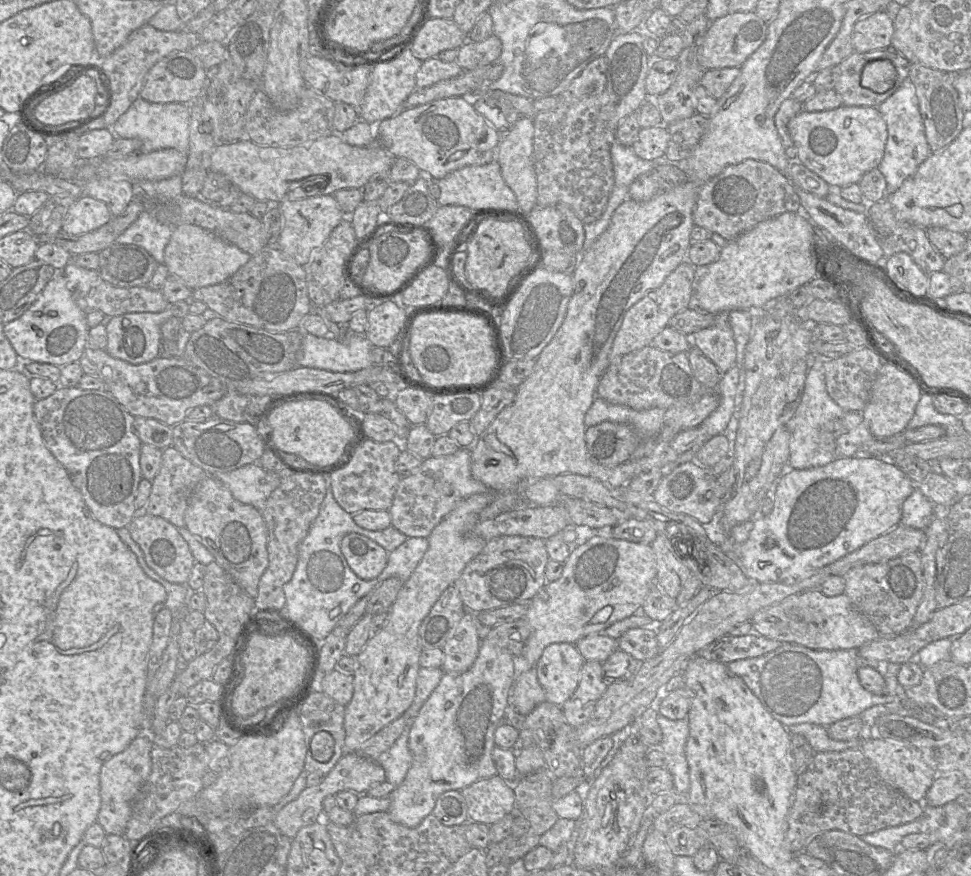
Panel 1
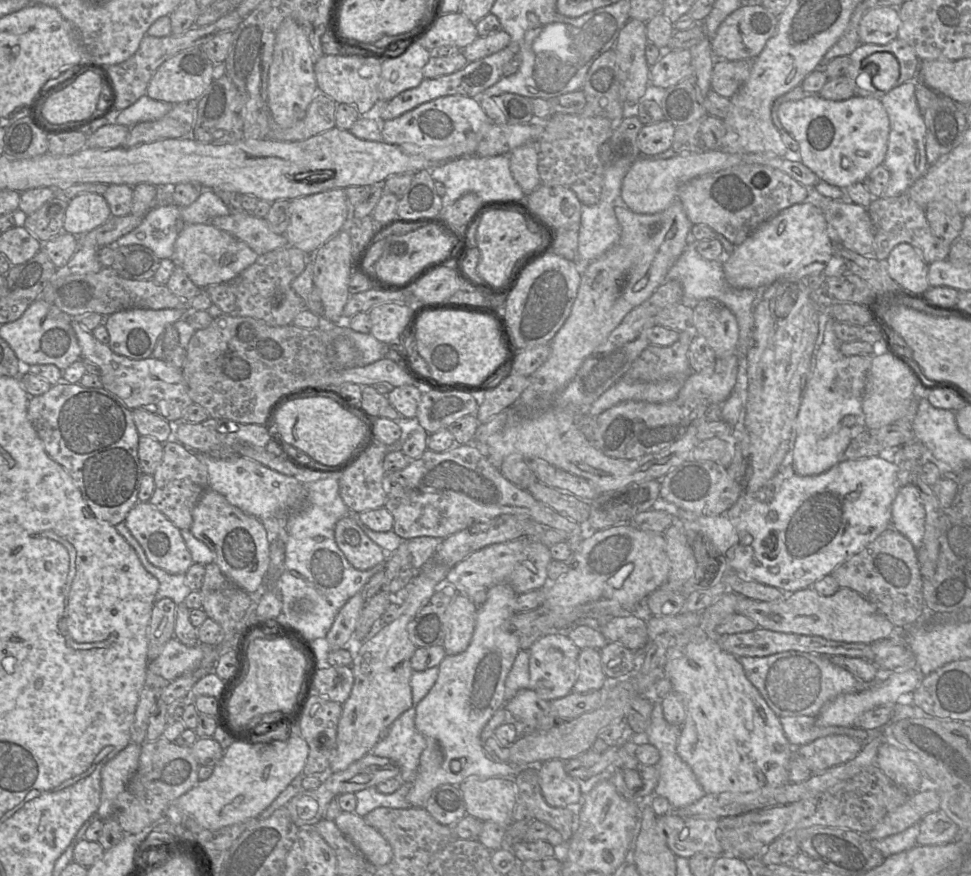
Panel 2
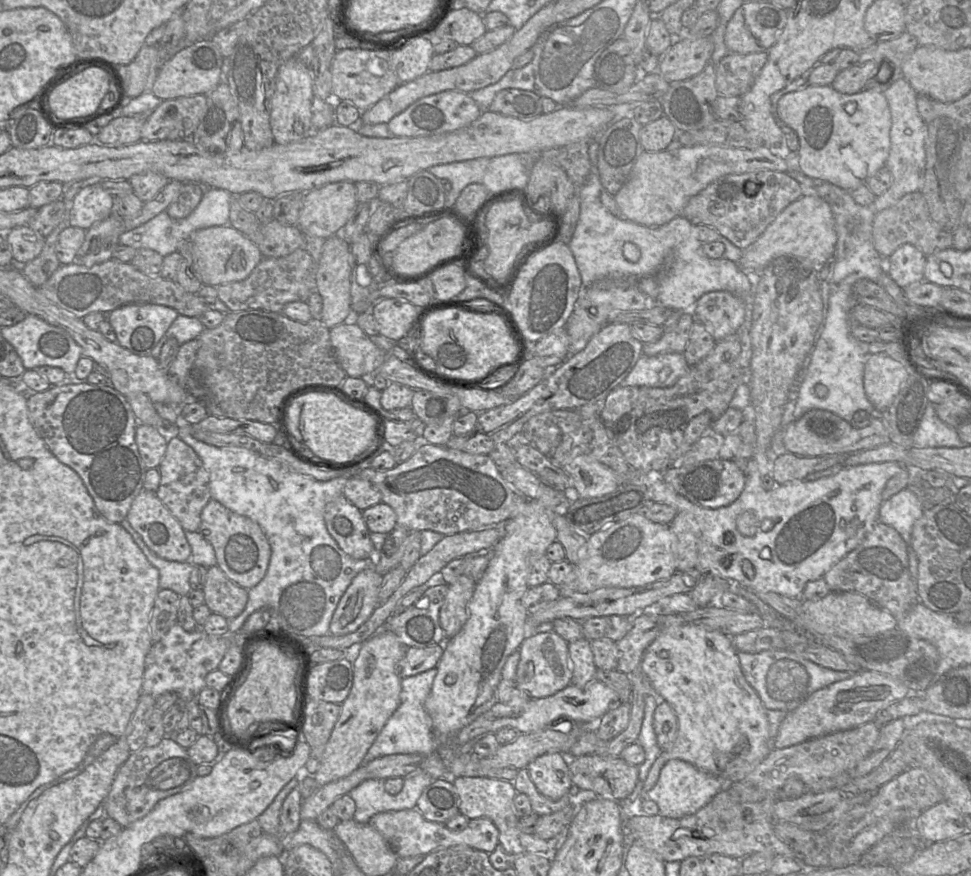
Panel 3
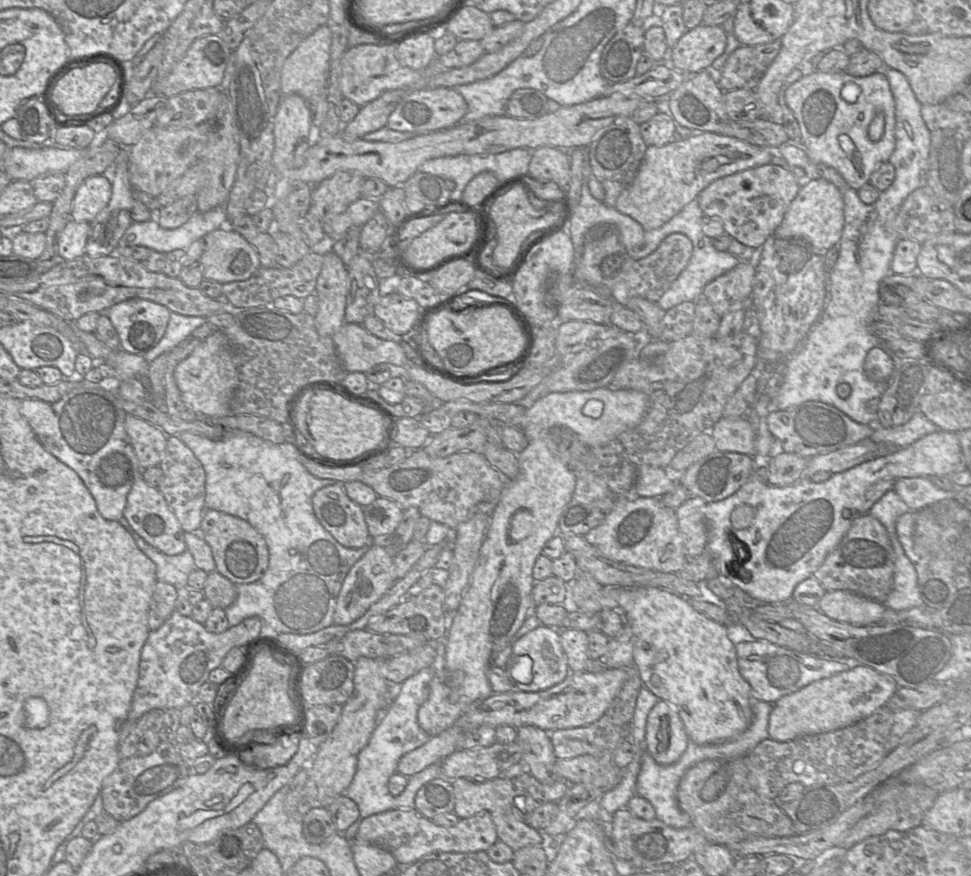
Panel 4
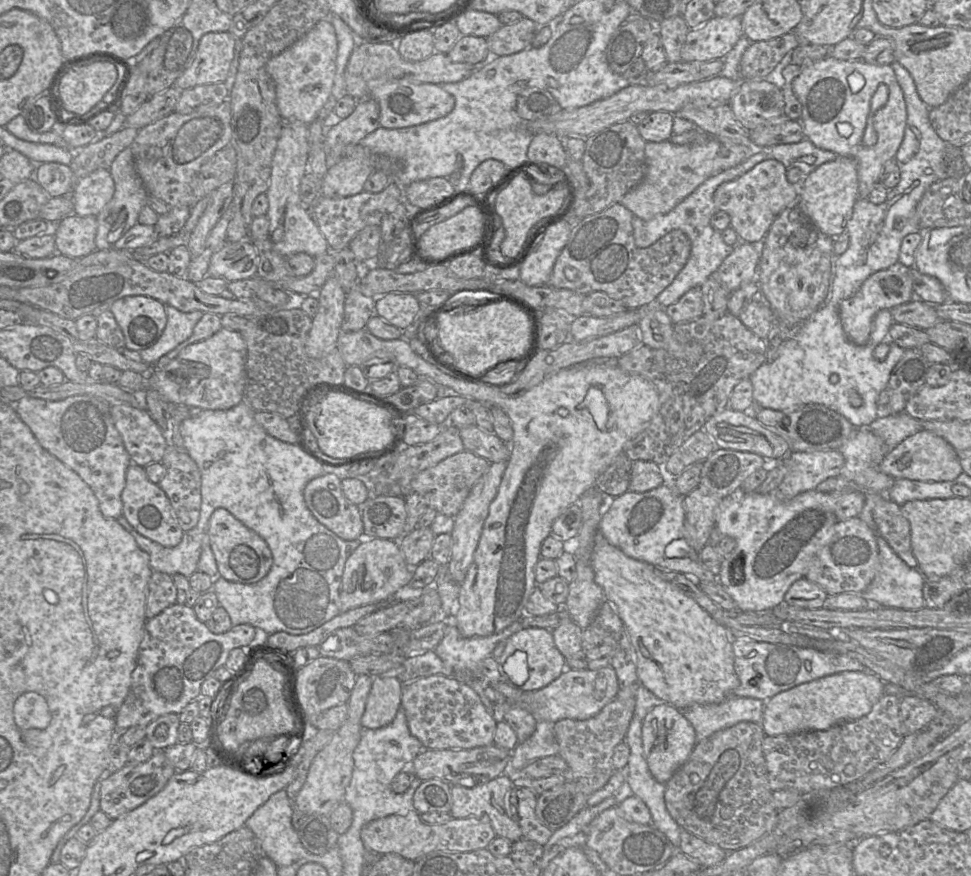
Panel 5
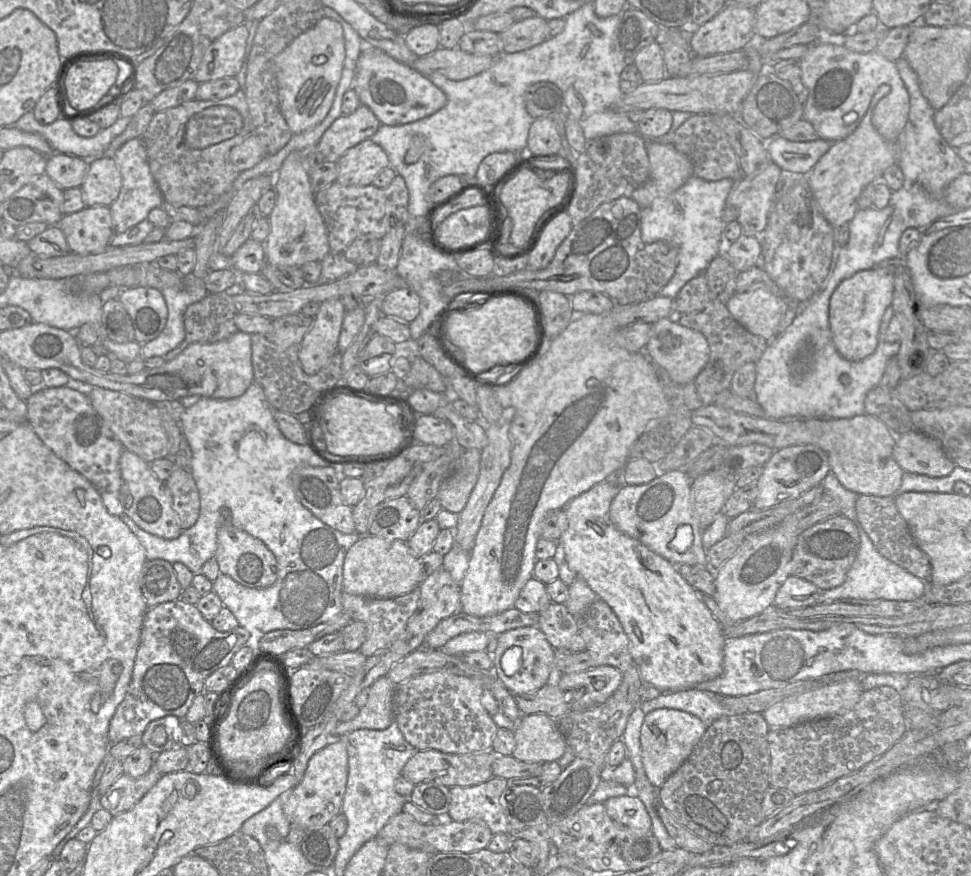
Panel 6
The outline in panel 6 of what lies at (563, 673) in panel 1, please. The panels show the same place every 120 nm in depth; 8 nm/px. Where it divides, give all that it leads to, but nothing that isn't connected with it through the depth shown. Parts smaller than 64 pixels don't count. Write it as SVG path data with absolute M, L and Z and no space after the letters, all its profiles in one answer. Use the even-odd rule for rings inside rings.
M538 626L508 630L497 636L497 647L494 653L491 654L493 670L495 675L514 696L527 695L537 691L556 676L556 670L554 670L554 652L555 649L550 645L545 634ZM511 647L521 649L521 666L516 674L507 676L501 668L500 659L504 652Z

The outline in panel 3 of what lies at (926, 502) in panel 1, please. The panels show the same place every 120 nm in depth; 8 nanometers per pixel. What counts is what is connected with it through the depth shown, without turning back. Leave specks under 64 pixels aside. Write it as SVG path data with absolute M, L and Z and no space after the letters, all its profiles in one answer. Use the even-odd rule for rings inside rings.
M905 488L883 501L879 509L879 521L893 527L911 546L914 523L921 518L924 504L912 488Z

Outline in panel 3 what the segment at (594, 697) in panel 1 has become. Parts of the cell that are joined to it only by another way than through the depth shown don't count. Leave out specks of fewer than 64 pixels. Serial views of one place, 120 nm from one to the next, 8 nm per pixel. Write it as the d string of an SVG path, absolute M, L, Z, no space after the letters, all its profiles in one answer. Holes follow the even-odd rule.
M583 637L571 642L568 651L573 674L571 684L584 688L596 679L597 667L594 663L591 641Z

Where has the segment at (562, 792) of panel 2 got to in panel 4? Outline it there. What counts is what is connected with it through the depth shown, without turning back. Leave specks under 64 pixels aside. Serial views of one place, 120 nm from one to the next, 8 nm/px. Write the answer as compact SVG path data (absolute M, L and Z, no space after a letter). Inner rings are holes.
M530 725L516 730L526 770L542 784L552 784L558 780L554 775L553 767L557 757L553 751L550 733Z

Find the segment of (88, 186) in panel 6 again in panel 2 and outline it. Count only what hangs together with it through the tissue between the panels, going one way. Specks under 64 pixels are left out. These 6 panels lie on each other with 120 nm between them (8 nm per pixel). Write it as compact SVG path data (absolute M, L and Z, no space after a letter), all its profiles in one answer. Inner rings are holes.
M80 194L68 203L63 230L75 236L82 236L103 225L111 216L109 205L103 195Z

